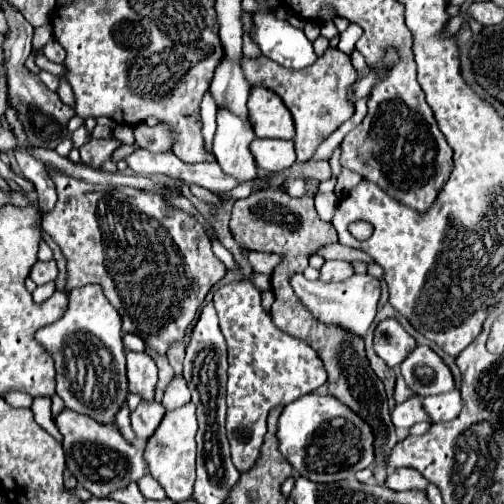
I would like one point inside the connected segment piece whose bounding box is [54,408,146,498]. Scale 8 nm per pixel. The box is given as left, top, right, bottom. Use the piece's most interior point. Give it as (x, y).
(102, 461)

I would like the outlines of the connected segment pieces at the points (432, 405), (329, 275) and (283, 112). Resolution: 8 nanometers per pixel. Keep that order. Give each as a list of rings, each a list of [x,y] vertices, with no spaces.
[[[458,390],[446,394],[430,394],[424,398],[424,410],[432,416],[434,422],[454,420],[460,414],[460,408],[462,408],[462,398]]]
[[[328,260],[322,268],[320,268],[320,280],[324,282],[332,282],[332,280],[346,280],[354,274],[352,262],[344,262],[344,260]]]
[[[252,86],[248,98],[248,114],[254,122],[254,132],[258,138],[294,138],[292,114],[272,90],[264,86]]]

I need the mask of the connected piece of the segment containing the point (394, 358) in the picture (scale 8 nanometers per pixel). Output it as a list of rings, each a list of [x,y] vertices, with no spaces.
[[[380,320],[374,332],[374,350],[390,366],[398,366],[416,348],[414,338],[400,326],[398,320]]]

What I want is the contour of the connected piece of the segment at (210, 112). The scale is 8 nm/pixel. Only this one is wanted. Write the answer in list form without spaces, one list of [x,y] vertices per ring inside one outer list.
[[[210,90],[204,94],[202,98],[202,132],[204,132],[204,140],[206,140],[206,148],[212,148],[212,136],[216,130],[216,102],[210,94]]]

